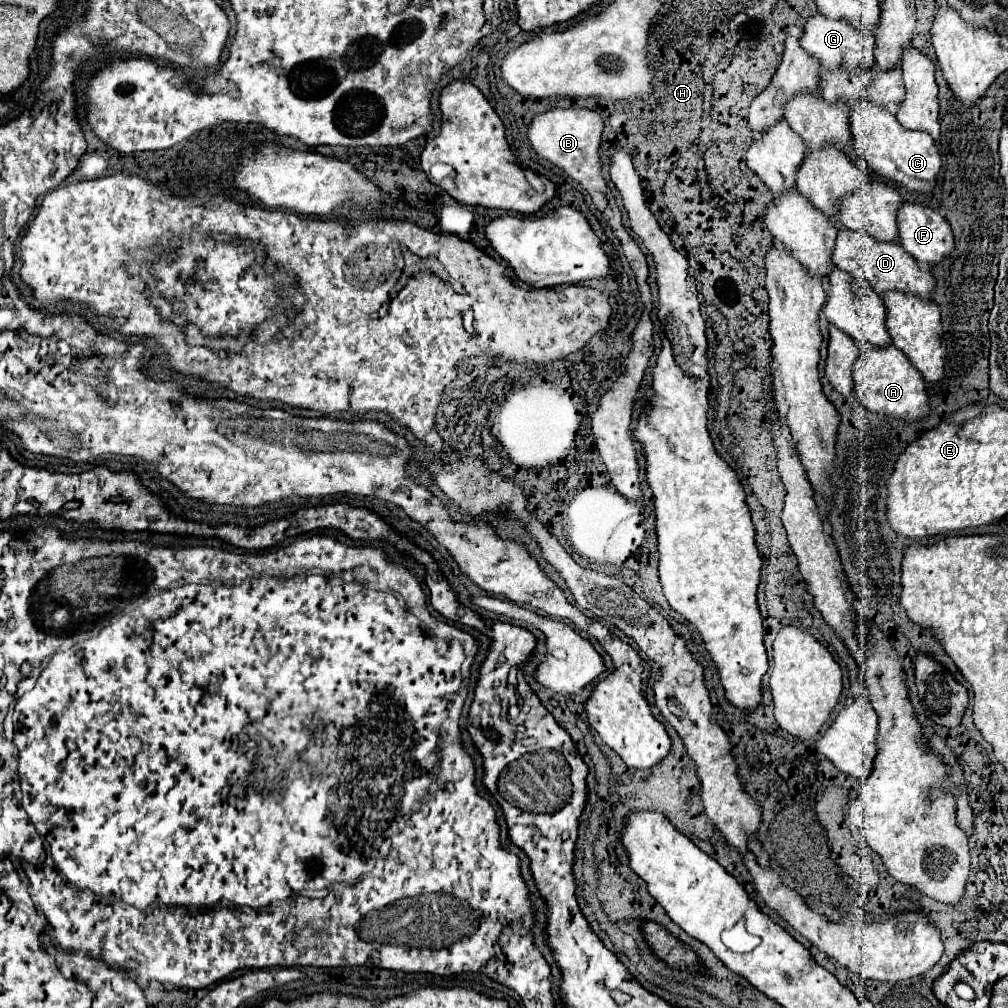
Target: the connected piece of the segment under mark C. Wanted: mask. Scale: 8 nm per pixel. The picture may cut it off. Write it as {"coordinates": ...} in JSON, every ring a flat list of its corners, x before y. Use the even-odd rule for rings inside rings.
{"coordinates":[[858,99,850,109,850,129,858,155,868,161,876,175,896,181,910,191,930,193,934,189,942,159,934,139,928,133,900,127,894,113,890,113,886,107,880,107,878,103,872,103,870,99]]}

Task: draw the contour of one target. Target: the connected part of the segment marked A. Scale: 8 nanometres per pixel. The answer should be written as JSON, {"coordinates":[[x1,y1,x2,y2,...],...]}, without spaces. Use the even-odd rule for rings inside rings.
{"coordinates":[[894,345,868,347,860,351,860,357,854,363,852,373,856,381,856,393,870,411,902,417,906,421,916,421,928,415,928,395,924,379,920,371,908,361,908,357]]}

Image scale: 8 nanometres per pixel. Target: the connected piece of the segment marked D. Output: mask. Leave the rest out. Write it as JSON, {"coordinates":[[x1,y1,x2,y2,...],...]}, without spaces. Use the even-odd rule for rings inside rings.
{"coordinates":[[840,229,830,257,838,269,844,269,858,279,866,279,872,285,872,289,876,289,878,295,890,289,900,289,900,291,908,291,920,297,932,297,932,289,934,289,932,273,928,271,928,267,916,263,916,259,912,259,912,255,908,255,900,247,900,243,884,243,884,241,872,239,868,233]]}

